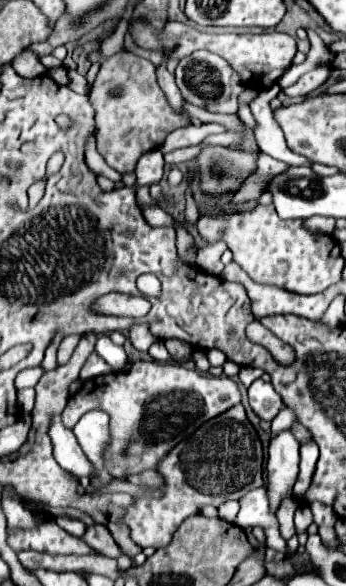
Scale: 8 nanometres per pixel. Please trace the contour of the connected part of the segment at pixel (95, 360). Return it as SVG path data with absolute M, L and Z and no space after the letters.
M91 354L85 362L85 366L81 368L81 380L89 380L89 378L103 376L109 372L111 372L111 368L107 366L107 362L103 362L103 358L99 358L97 354Z

